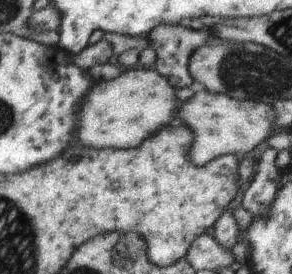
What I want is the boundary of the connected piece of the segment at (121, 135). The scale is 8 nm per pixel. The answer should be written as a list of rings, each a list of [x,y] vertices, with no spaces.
[[[147,66],[123,72],[121,76],[118,74],[113,80],[105,80],[105,82],[95,84],[91,88],[91,92],[87,92],[87,96],[83,98],[81,110],[77,114],[79,116],[79,128],[75,128],[77,142],[83,144],[85,148],[95,148],[95,150],[99,150],[99,148],[135,148],[135,146],[139,146],[159,126],[176,123],[176,120],[169,122],[173,118],[173,114],[177,116],[177,110],[179,110],[180,101],[176,97],[175,89],[165,76],[159,74],[157,70],[147,68]]]

